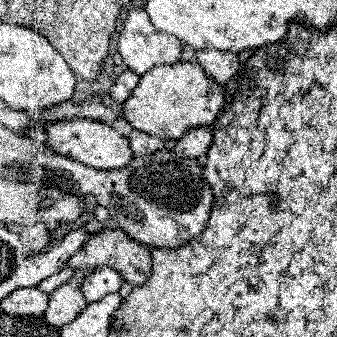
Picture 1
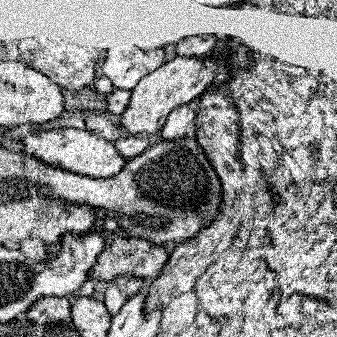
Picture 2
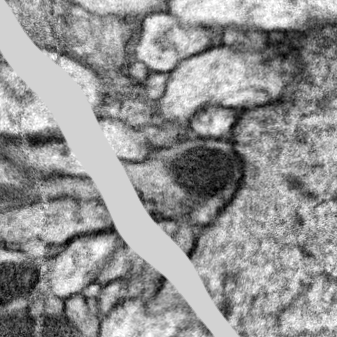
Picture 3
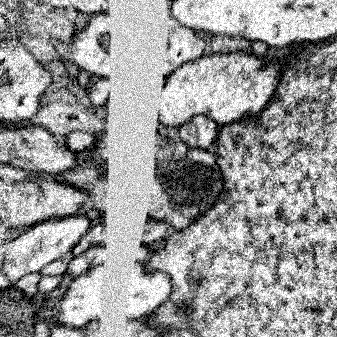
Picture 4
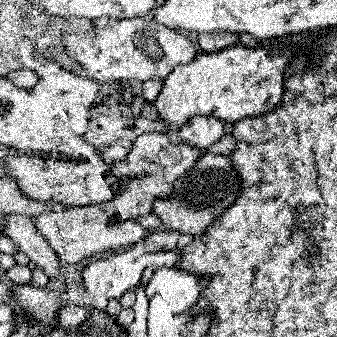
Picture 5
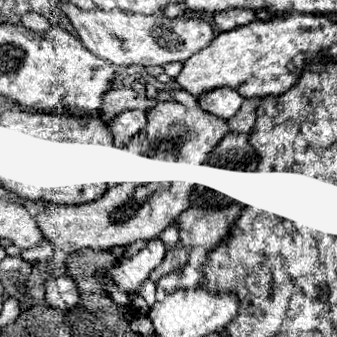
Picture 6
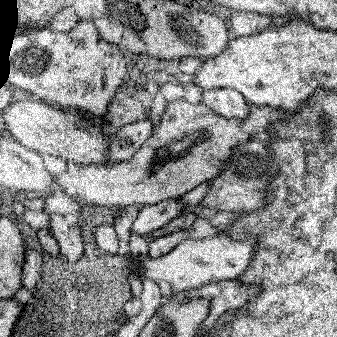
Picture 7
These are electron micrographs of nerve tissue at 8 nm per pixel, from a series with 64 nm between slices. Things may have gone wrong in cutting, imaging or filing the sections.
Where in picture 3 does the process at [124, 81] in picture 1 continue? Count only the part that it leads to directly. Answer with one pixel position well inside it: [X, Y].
[157, 85]

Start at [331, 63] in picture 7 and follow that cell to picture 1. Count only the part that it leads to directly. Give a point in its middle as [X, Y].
[168, 101]

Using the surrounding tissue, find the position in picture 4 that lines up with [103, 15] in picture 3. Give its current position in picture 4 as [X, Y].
[56, 7]

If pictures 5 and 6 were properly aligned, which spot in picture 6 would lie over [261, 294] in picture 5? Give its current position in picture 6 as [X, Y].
[271, 335]

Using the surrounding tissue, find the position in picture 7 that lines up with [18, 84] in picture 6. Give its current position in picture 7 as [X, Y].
[36, 81]

